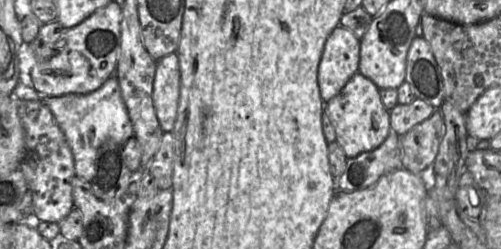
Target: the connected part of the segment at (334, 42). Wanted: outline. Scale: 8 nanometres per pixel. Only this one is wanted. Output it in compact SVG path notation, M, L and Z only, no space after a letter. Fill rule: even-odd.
M338 25L327 37L318 66L318 86L327 103L358 72L360 40L349 29Z

